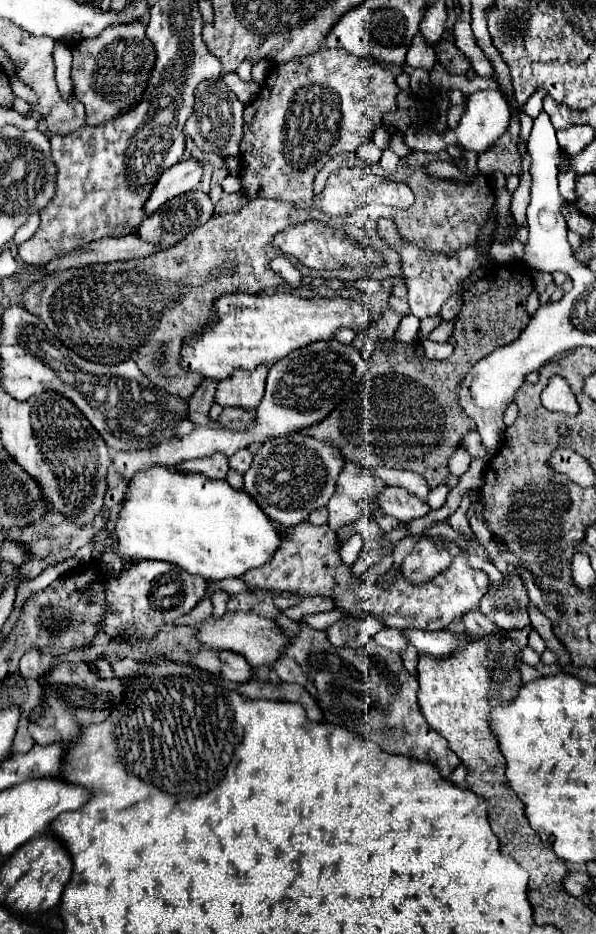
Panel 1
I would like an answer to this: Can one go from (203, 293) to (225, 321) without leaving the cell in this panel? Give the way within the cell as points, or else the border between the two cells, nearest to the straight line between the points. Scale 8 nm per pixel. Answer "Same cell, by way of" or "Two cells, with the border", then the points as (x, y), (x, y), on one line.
Two cells, with the border (210, 322), (212, 322), (213, 319), (215, 319), (214, 302), (218, 300), (220, 296), (235, 293), (246, 293), (251, 295), (263, 293)

